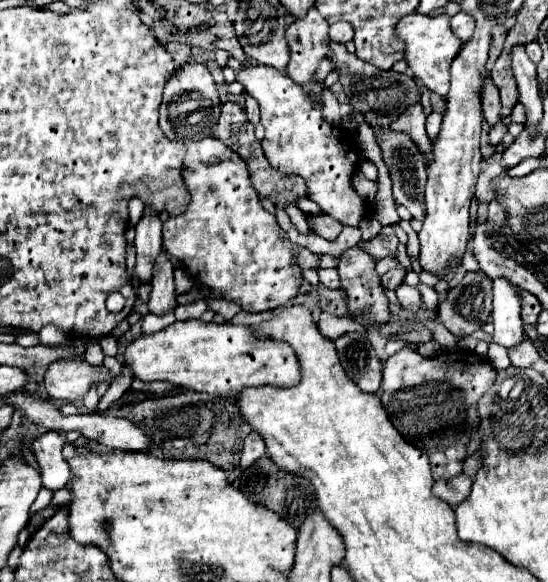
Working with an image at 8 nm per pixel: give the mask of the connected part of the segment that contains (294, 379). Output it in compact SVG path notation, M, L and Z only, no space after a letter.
M175 322L161 332L137 338L127 346L123 356L133 368L135 378L143 382L167 380L195 392L223 398L235 398L241 390L251 386L269 384L291 388L301 380L299 360L287 342L259 338L249 326L235 326L229 322Z

